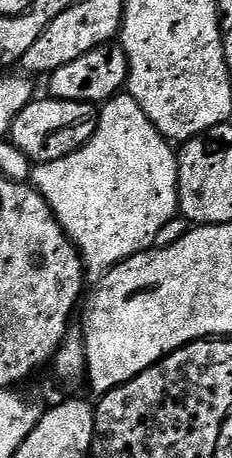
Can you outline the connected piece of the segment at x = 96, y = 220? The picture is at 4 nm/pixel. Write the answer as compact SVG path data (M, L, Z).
M125 91L118 93L116 97L111 98L110 101L104 102L100 106L97 130L95 135L91 135L91 139L84 147L75 150L71 155L67 155L63 159L55 159L46 165L37 165L33 170L31 184L38 193L43 195L43 199L57 217L57 222L63 227L65 234L73 240L73 246L76 247L77 252L81 254L82 261L85 262L86 274L90 278L94 277L94 279L104 277L119 263L144 253L146 249L154 248L158 244L157 236L168 227L169 220L173 216L176 218L179 213L177 208L177 153L174 146L166 141L165 137L153 126L151 119L147 119L143 107L139 107L139 103L135 103L135 99Z

